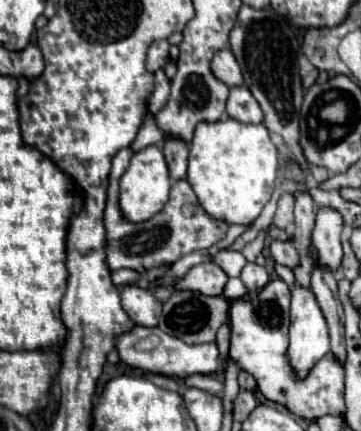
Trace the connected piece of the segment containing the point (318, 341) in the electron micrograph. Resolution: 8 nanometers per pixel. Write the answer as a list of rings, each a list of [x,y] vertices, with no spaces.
[[[275,266],[277,274],[281,276],[281,280],[285,280],[285,284],[291,290],[291,326],[289,326],[289,362],[293,364],[293,370],[297,372],[297,376],[305,376],[305,372],[309,372],[309,368],[321,360],[321,356],[325,356],[329,352],[329,330],[327,330],[327,322],[325,316],[315,300],[315,294],[311,288],[303,288],[297,284],[293,270],[285,268],[285,266]]]

